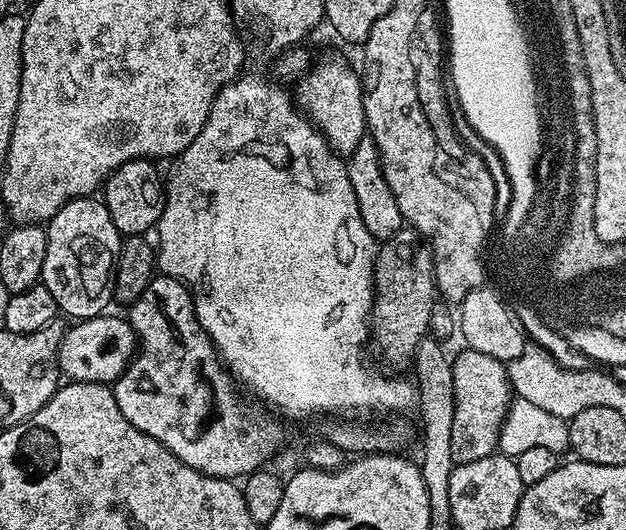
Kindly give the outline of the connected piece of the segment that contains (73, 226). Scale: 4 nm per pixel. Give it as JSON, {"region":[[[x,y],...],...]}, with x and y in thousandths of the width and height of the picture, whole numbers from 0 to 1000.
{"region":[[[129,374],[110,377],[101,385],[83,413],[75,417],[73,487],[67,494],[64,526],[73,547],[86,555],[86,570],[97,591],[117,596],[117,606],[142,604],[147,596],[161,594],[173,572],[181,572],[182,551],[176,538],[181,534],[185,481],[192,475],[195,440],[185,432],[176,411],[176,396],[160,374]]]}

